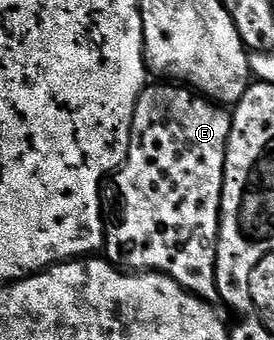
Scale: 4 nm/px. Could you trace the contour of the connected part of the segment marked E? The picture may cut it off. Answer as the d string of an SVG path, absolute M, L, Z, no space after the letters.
M148 85L138 98L132 121L128 157L116 172L118 219L106 224L104 255L119 269L130 273L157 273L176 282L183 291L204 304L219 302L216 281L218 222L222 216L222 186L231 112L225 106L185 86Z

